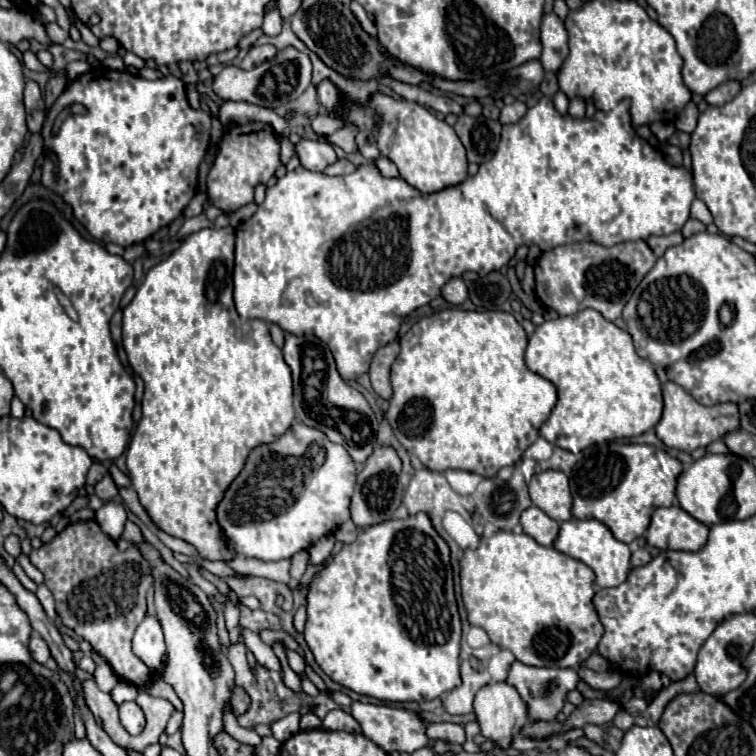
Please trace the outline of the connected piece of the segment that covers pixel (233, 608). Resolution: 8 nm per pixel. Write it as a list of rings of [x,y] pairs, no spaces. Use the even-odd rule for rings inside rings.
[[[228,598],[228,602],[226,602],[226,607],[224,611],[225,624],[229,633],[230,642],[238,642],[238,625],[240,618],[240,608],[236,606],[236,602],[232,602],[230,598]]]

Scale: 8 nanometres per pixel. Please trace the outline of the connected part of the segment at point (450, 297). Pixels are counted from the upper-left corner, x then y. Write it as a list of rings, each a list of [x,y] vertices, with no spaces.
[[[452,278],[448,280],[448,284],[442,288],[442,296],[444,300],[448,300],[450,304],[462,304],[468,296],[468,288],[464,284],[462,278]]]

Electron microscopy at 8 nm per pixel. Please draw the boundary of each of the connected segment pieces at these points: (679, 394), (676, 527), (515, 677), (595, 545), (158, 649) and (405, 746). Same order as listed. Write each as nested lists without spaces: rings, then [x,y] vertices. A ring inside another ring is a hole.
[[[670,380],[662,386],[662,396],[664,396],[664,412],[660,422],[656,424],[656,436],[668,448],[692,452],[696,448],[708,446],[710,442],[722,438],[726,432],[740,428],[740,416],[738,416],[736,404],[704,406],[696,402],[688,392],[684,392],[684,388],[680,388],[676,382],[670,382]]]
[[[678,504],[656,508],[646,532],[646,542],[660,550],[696,552],[706,544],[708,526],[692,518]]]
[[[514,662],[506,682],[520,692],[520,696],[528,704],[528,714],[534,720],[554,720],[560,712],[562,702],[566,700],[566,694],[578,686],[580,676],[574,668],[536,668],[522,662]]]
[[[566,520],[560,524],[560,532],[558,538],[554,540],[554,548],[570,558],[576,558],[580,562],[584,562],[596,576],[594,584],[598,588],[612,588],[612,586],[620,586],[628,572],[630,572],[630,548],[624,542],[618,542],[612,532],[598,520]]]
[[[146,616],[144,622],[138,626],[134,640],[132,640],[132,650],[144,664],[148,664],[148,668],[152,668],[156,676],[164,674],[166,644],[164,644],[162,628],[156,616]]]
[[[352,702],[352,716],[358,720],[362,734],[368,736],[376,746],[384,748],[386,752],[398,750],[398,752],[414,752],[418,748],[428,746],[426,738],[426,726],[420,720],[420,716],[412,710],[402,710],[402,708],[392,708],[392,706],[382,706],[382,704],[362,704],[362,702]]]

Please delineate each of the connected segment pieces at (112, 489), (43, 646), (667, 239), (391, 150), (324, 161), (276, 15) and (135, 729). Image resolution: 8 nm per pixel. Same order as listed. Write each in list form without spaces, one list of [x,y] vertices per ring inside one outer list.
[[[106,474],[104,480],[100,480],[100,482],[94,486],[94,490],[96,490],[96,494],[98,494],[104,502],[108,502],[108,500],[112,500],[112,498],[118,496],[118,486],[114,484],[114,480],[112,480],[110,474]]]
[[[34,632],[32,638],[30,638],[30,652],[32,652],[32,658],[40,664],[44,664],[48,658],[50,658],[50,652],[48,652],[48,644]]]
[[[672,232],[672,234],[668,234],[668,236],[650,236],[648,240],[646,240],[646,244],[652,248],[652,252],[660,258],[664,252],[666,252],[666,248],[670,248],[670,246],[676,246],[676,244],[680,244],[684,240],[684,236],[680,234],[680,232]]]
[[[376,90],[366,104],[350,102],[350,106],[344,108],[342,120],[356,126],[354,140],[358,144],[358,152],[366,160],[386,156],[398,166],[400,176],[422,194],[438,192],[466,178],[466,150],[458,140],[454,128],[446,120],[436,118],[428,108],[418,102],[392,98]]]
[[[300,140],[300,144],[296,144],[296,152],[300,156],[302,166],[316,172],[324,170],[326,166],[338,160],[334,148],[328,142],[320,142],[320,140]]]
[[[274,8],[270,14],[266,14],[264,24],[262,24],[262,30],[264,30],[264,34],[268,34],[268,36],[280,34],[280,30],[282,30],[282,16],[280,16],[280,12],[278,12],[276,8]]]
[[[124,702],[120,706],[120,722],[122,722],[122,726],[126,728],[128,734],[136,736],[136,734],[140,734],[144,730],[146,718],[144,718],[142,708],[136,702]]]

